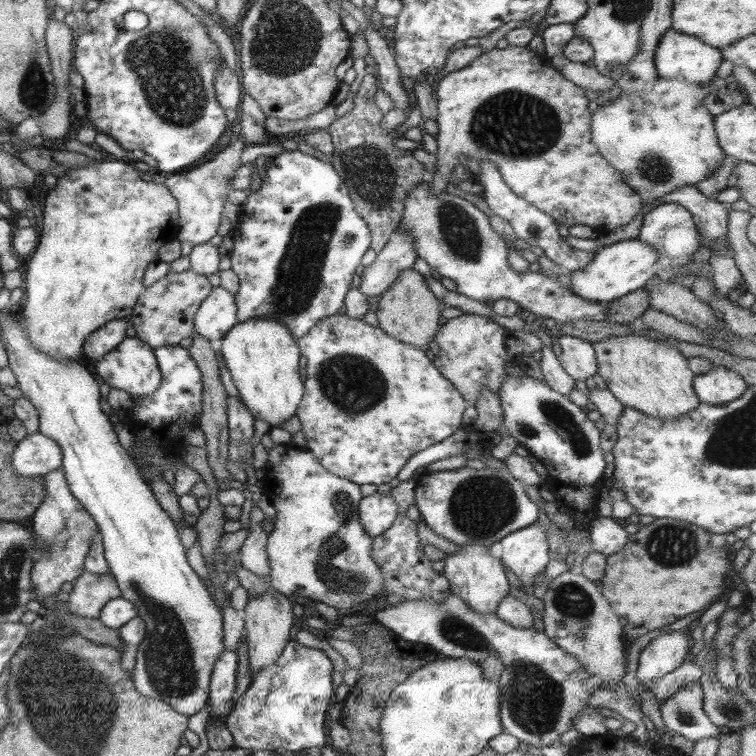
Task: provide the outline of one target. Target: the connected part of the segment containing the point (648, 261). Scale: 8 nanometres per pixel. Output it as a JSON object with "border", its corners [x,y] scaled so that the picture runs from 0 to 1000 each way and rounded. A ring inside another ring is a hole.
{"border":[[[843,315],[817,319],[786,333],[784,343],[772,356],[751,361],[754,386],[774,398],[802,401],[823,394],[852,377],[872,358],[868,351],[870,335]]]}

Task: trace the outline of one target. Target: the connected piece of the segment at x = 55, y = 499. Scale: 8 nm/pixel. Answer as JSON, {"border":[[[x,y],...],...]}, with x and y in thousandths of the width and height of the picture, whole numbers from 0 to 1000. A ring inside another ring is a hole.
{"border":[[[73,620],[58,627],[56,648],[58,659],[41,683],[41,700],[54,712],[54,730],[60,733],[42,746],[40,754],[40,783],[49,788],[49,795],[57,788],[73,787],[83,770],[94,771],[110,759],[110,741],[118,728],[118,717],[123,706],[130,704],[126,689],[90,648],[83,623]]]}

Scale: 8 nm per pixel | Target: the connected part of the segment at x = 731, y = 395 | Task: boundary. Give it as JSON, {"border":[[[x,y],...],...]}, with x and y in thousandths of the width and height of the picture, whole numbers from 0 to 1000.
{"border":[[[951,484],[918,496],[914,512],[926,533],[952,536],[978,526],[989,511],[975,492]]]}

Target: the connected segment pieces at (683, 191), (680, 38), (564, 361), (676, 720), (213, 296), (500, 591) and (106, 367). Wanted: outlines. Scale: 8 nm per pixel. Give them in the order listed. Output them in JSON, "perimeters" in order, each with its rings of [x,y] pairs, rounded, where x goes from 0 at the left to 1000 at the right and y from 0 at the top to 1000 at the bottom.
{"perimeters":[[[[903,245],[874,262],[877,270],[898,270],[909,278],[929,312],[929,325],[940,329],[940,339],[968,339],[960,320],[963,275],[956,269],[933,261],[918,245]]],[[[885,37],[874,45],[869,63],[866,63],[866,71],[864,71],[864,79],[866,81],[866,93],[874,103],[880,103],[880,106],[888,106],[888,103],[890,106],[906,106],[906,108],[927,114],[927,111],[940,106],[940,101],[951,90],[955,74],[951,65],[930,58],[925,50],[892,42]]],[[[742,443],[738,446],[739,468],[738,479],[745,489],[759,503],[774,503],[790,492],[790,479],[787,475],[783,452]]],[[[925,901],[903,909],[872,934],[874,951],[882,964],[905,978],[922,980],[951,976],[955,966],[946,962],[929,939],[929,914]]],[[[288,378],[263,403],[255,434],[263,444],[286,455],[313,427],[308,390]]],[[[631,720],[607,722],[607,728],[590,733],[586,746],[583,757],[594,769],[598,786],[610,791],[626,810],[652,812],[665,788],[672,786],[673,772],[667,757],[669,750],[660,738],[648,734],[647,722],[631,722]]],[[[167,444],[143,468],[135,472],[134,478],[126,480],[124,497],[132,505],[140,505],[147,516],[164,516],[171,526],[189,525],[197,522],[210,512],[212,492],[204,463],[180,444]]]]}

